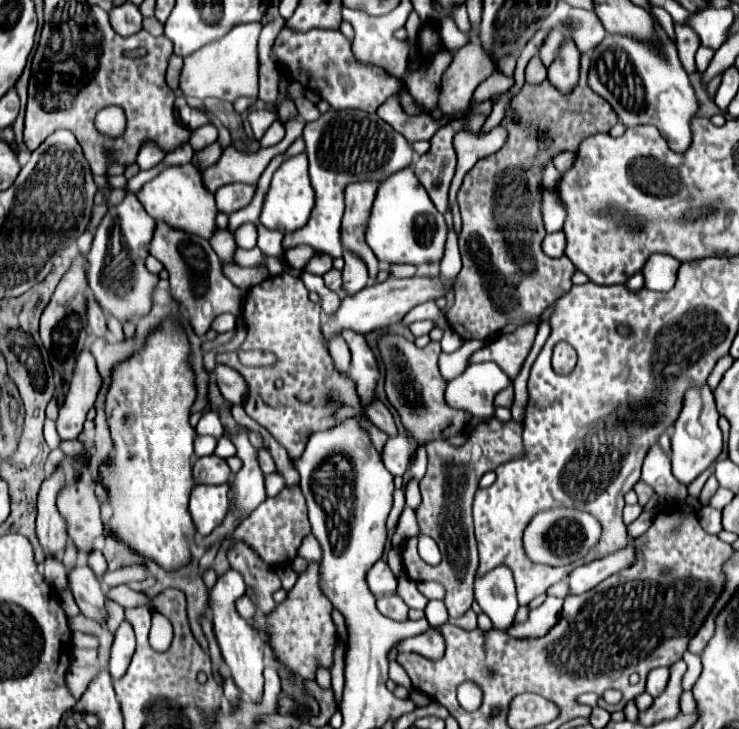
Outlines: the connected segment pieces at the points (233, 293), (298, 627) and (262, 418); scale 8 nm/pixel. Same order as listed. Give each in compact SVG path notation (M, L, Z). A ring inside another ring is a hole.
M156 224L156 232L150 244L150 254L158 258L166 270L170 272L170 292L172 298L186 308L188 322L196 336L204 336L210 330L210 324L216 316L224 312L240 314L242 306L242 290L236 288L224 274L218 254L212 250L206 238L198 238L194 234L186 234L182 230L174 230L166 224Z
M310 562L308 570L300 574L296 586L288 592L286 600L278 604L270 614L262 614L250 622L254 630L266 636L274 658L292 674L308 680L314 680L314 672L318 666L332 666L332 648L336 638L336 628L330 616L332 604L318 586L318 566L320 564Z
M288 274L270 276L246 296L244 320L248 334L242 350L270 350L278 356L278 362L274 366L248 368L240 364L238 354L234 352L218 354L216 362L230 366L244 376L248 382L248 398L244 402L246 414L268 430L270 436L286 448L292 460L304 452L306 442L314 432L330 430L348 418L356 418L362 424L362 430L368 432L374 448L382 452L388 434L364 416L356 384L336 370L328 352L328 342L320 330L320 314L320 304L314 304L308 298L308 290L300 278Z

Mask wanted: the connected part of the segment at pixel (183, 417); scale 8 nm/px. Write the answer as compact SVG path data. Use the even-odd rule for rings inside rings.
M166 320L146 340L146 346L138 354L134 354L130 360L126 360L120 366L116 366L116 370L112 374L112 386L110 386L110 392L108 392L108 398L106 398L106 414L108 414L108 424L110 424L112 440L114 440L112 462L102 468L102 478L104 478L106 486L108 486L108 502L110 502L112 510L114 510L112 518L106 522L106 528L112 530L120 540L124 540L132 548L136 548L146 558L156 560L166 570L178 570L184 564L188 564L188 560L190 560L190 542L186 540L186 534L194 536L194 524L192 524L192 518L188 514L188 496L190 496L190 490L192 490L192 484L194 484L192 482L192 464L190 464L190 456L194 454L194 428L190 426L188 418L190 418L190 406L194 404L194 398L196 398L196 388L194 388L194 374L192 374L190 364L188 364L188 354L190 354L190 344L186 340L184 330L178 324L174 324L172 320Z

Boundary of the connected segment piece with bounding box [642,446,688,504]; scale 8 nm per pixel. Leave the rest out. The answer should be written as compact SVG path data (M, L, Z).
M660 446L650 448L642 466L642 482L654 488L654 492L666 498L670 504L680 504L686 500L688 490L672 476L670 458L660 450Z

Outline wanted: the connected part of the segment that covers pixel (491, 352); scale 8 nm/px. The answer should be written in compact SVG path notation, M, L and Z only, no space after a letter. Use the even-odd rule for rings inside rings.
M534 324L518 326L514 332L500 334L496 340L476 350L470 356L470 364L496 362L504 370L504 374L508 374L508 378L516 378L534 344L534 336L536 336Z

